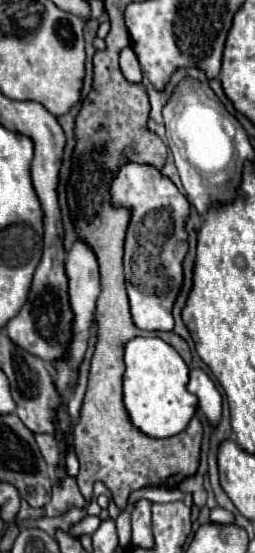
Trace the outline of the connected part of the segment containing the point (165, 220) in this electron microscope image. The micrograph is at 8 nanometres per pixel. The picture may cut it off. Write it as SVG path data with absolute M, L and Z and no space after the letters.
M126 162L110 186L110 204L130 212L130 224L124 244L124 270L126 280L140 290L128 290L132 320L142 330L174 328L172 308L178 300L184 282L184 258L188 254L186 220L190 216L188 198L176 184L152 164Z

